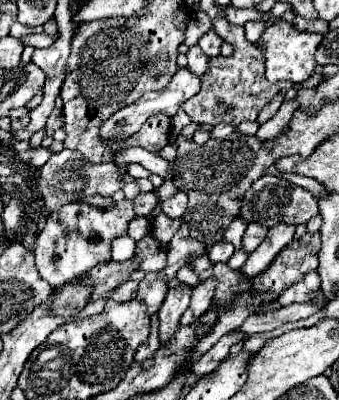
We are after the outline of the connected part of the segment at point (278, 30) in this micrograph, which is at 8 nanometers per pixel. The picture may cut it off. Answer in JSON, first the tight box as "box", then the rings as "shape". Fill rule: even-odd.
{"box":[263,22,323,84],"shape":[[[277,22],[269,24],[265,34],[263,34],[263,54],[265,54],[265,76],[269,82],[279,82],[279,80],[289,80],[293,84],[301,84],[307,78],[313,76],[313,70],[317,66],[315,62],[315,52],[317,46],[321,44],[323,36],[321,34],[309,34],[309,32],[299,32],[295,30],[289,22]]]}

